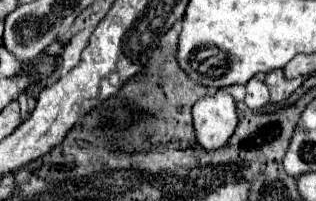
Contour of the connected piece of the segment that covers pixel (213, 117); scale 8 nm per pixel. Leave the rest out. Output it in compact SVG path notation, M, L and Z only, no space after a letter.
M226 91L206 95L194 103L192 117L196 141L202 145L202 149L216 151L224 147L236 131L236 101Z

